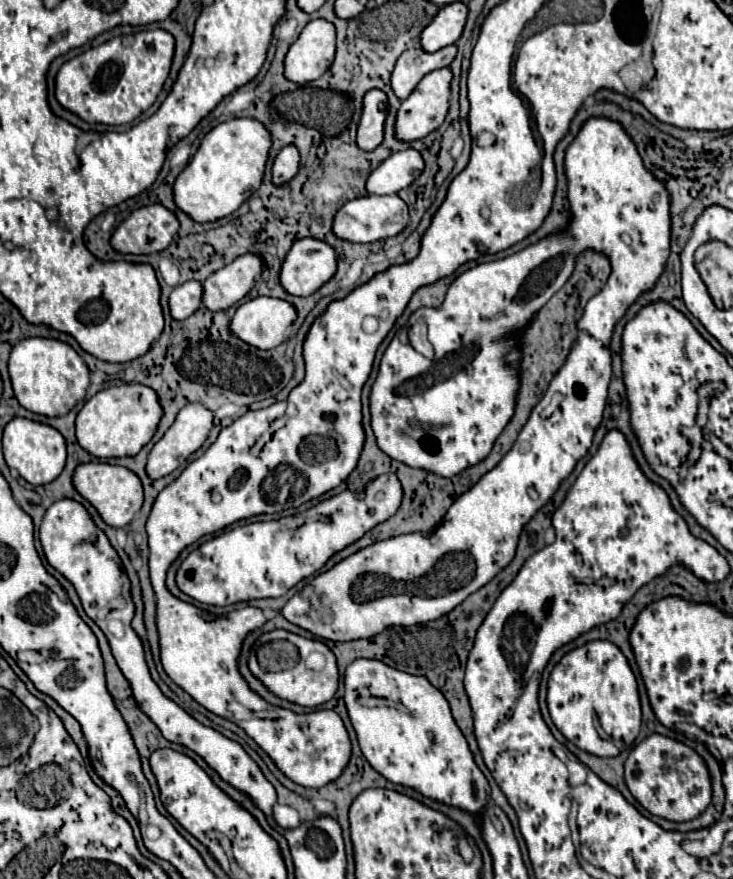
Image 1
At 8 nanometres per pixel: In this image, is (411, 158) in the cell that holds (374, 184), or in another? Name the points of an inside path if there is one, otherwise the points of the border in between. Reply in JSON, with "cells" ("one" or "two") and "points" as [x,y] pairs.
{"cells":"one","points":[[392,169]]}

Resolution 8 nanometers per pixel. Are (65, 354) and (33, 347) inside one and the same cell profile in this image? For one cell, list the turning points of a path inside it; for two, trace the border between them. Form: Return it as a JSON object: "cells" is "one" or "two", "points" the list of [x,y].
{"cells":"one","points":[[49,352]]}

